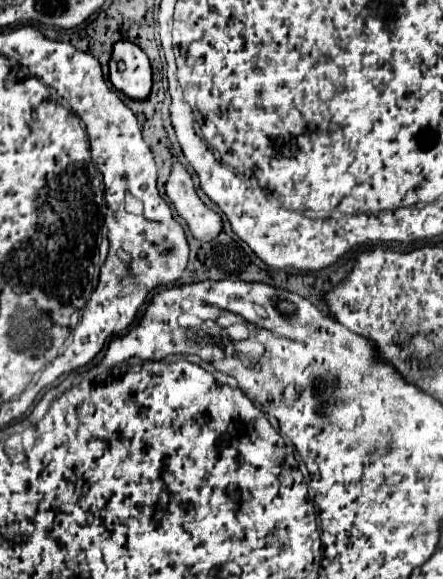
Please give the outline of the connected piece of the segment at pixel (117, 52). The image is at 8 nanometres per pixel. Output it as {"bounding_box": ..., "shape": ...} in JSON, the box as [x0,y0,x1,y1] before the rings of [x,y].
{"bounding_box":[110,41,152,99],"shape":[[[116,41],[110,59],[112,85],[132,99],[146,99],[152,87],[152,69],[146,53],[132,41]]]}

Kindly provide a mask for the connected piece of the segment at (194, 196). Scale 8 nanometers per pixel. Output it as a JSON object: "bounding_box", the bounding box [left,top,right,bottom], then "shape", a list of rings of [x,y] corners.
{"bounding_box":[166,159,222,241],"shape":[[[178,159],[172,163],[172,173],[166,181],[166,197],[176,207],[178,215],[186,219],[192,235],[198,241],[212,241],[218,237],[222,231],[220,215],[202,203],[188,169]]]}

